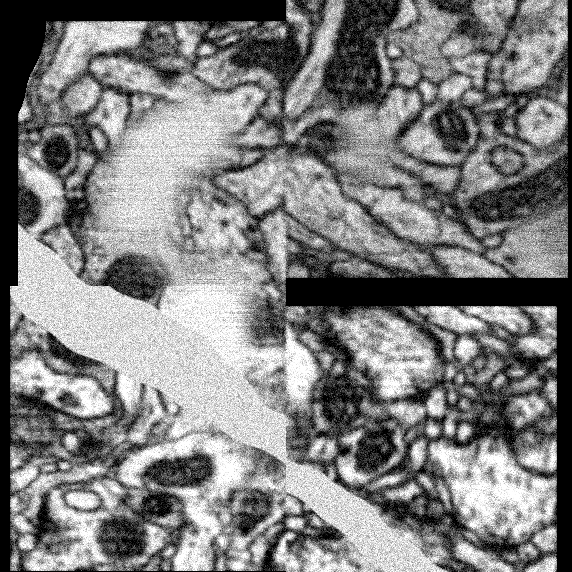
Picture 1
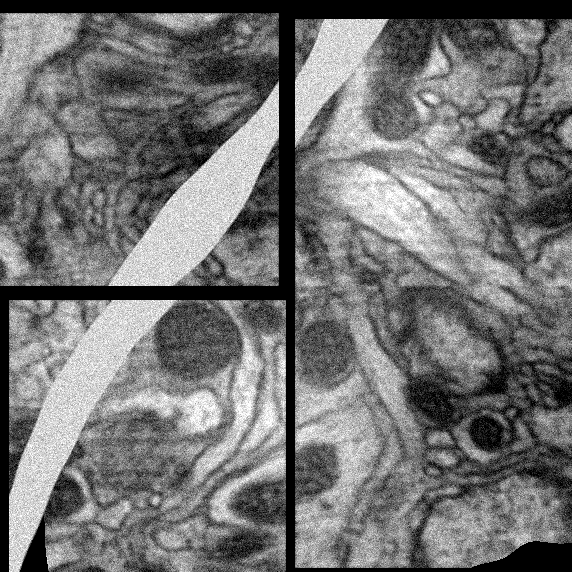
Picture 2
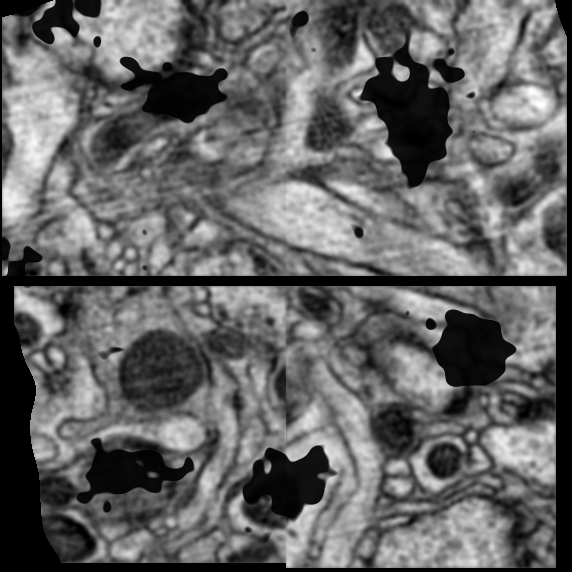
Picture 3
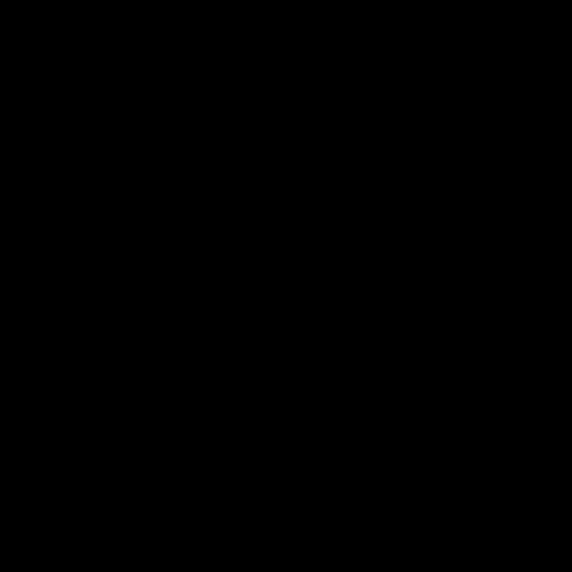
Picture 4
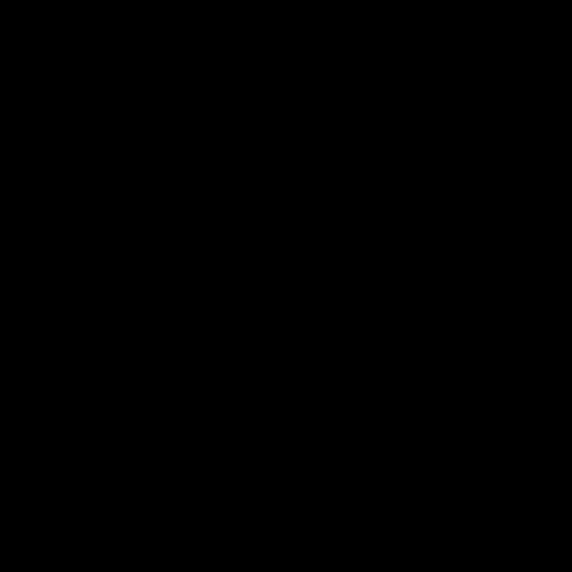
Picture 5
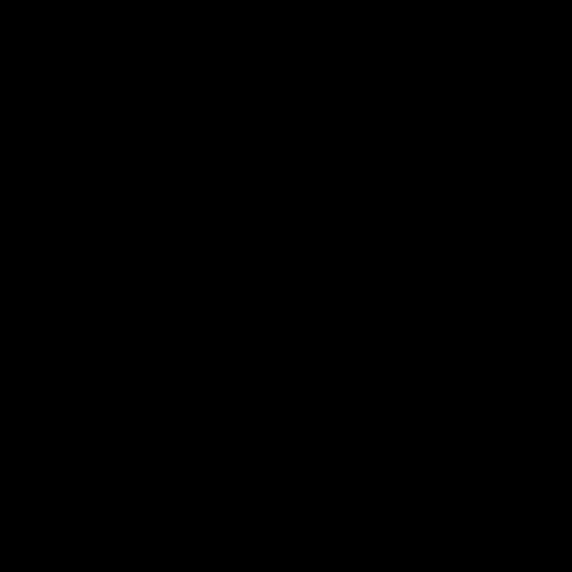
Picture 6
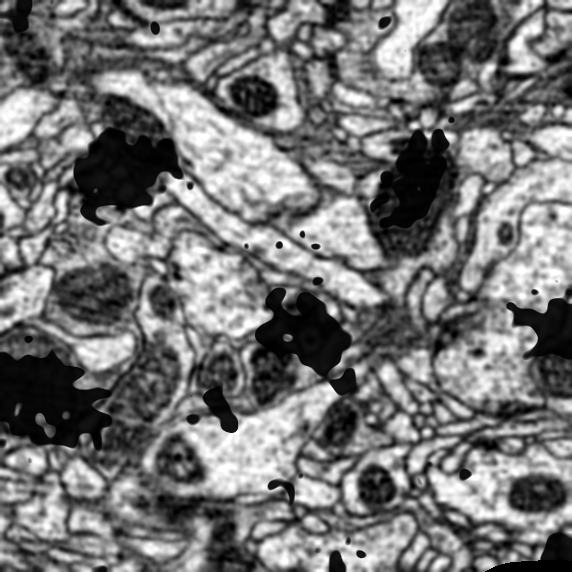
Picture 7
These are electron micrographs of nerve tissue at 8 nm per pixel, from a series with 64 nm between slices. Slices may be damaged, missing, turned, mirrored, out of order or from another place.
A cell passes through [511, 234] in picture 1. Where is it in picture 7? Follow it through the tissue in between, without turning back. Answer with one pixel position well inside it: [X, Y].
[486, 362]

